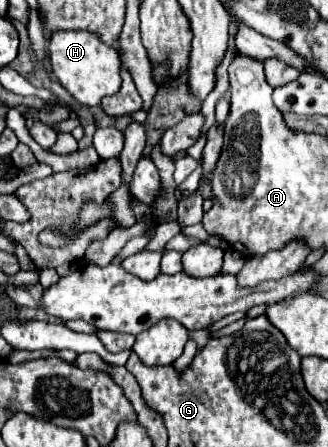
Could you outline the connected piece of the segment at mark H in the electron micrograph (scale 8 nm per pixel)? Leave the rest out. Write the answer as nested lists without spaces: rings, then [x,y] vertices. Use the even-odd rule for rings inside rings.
[[[53,32],[49,38],[49,58],[53,76],[83,106],[97,106],[103,96],[115,94],[121,86],[119,54],[91,32]]]

